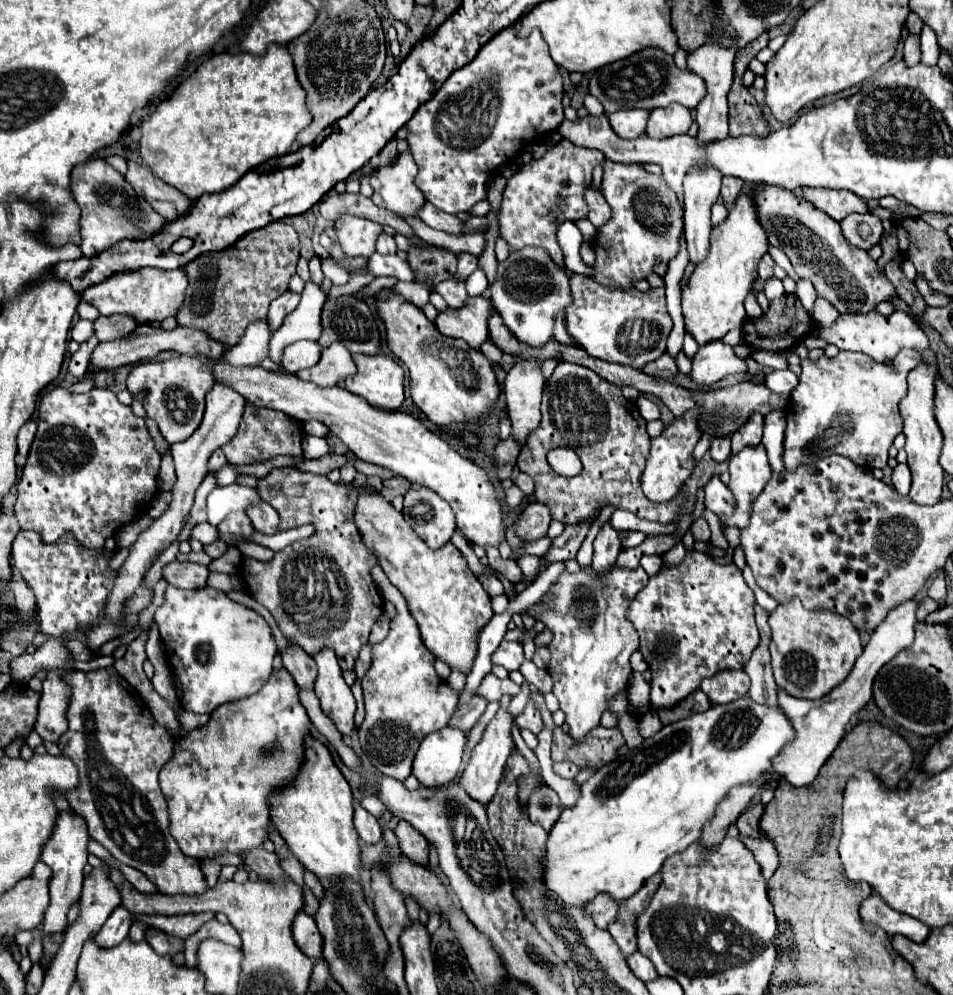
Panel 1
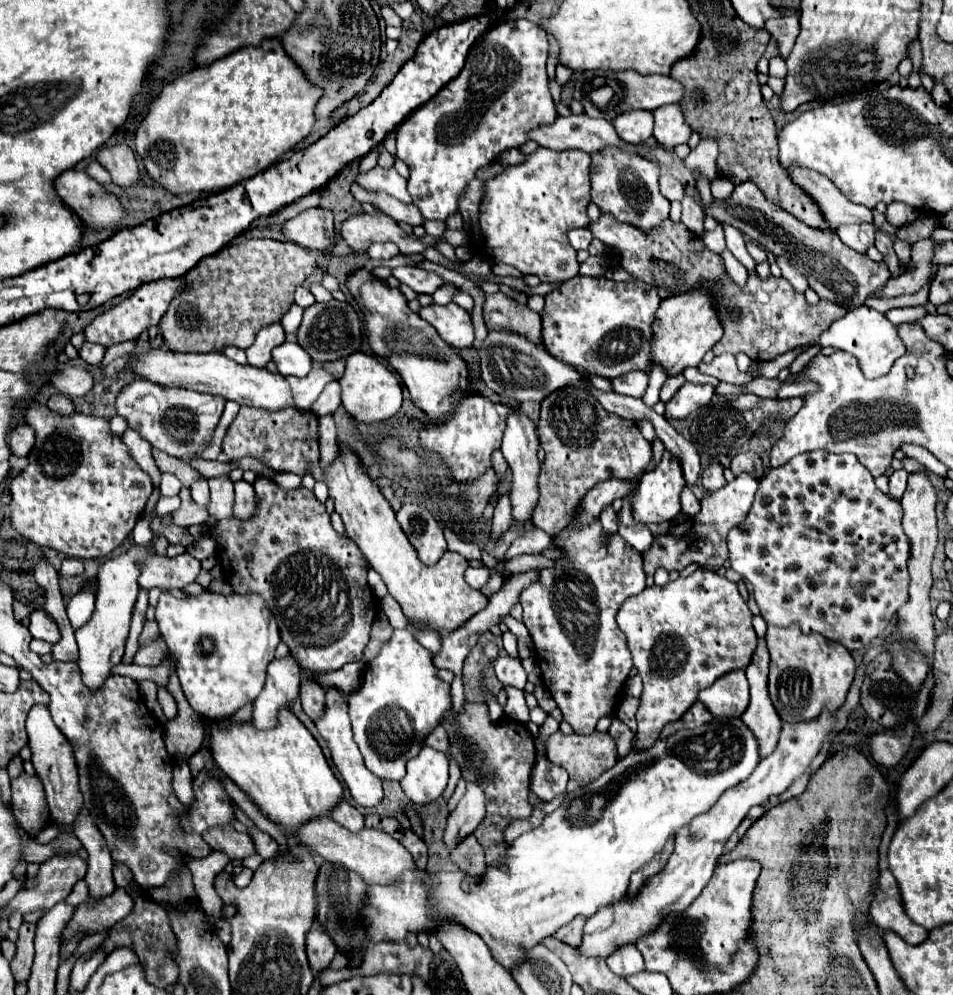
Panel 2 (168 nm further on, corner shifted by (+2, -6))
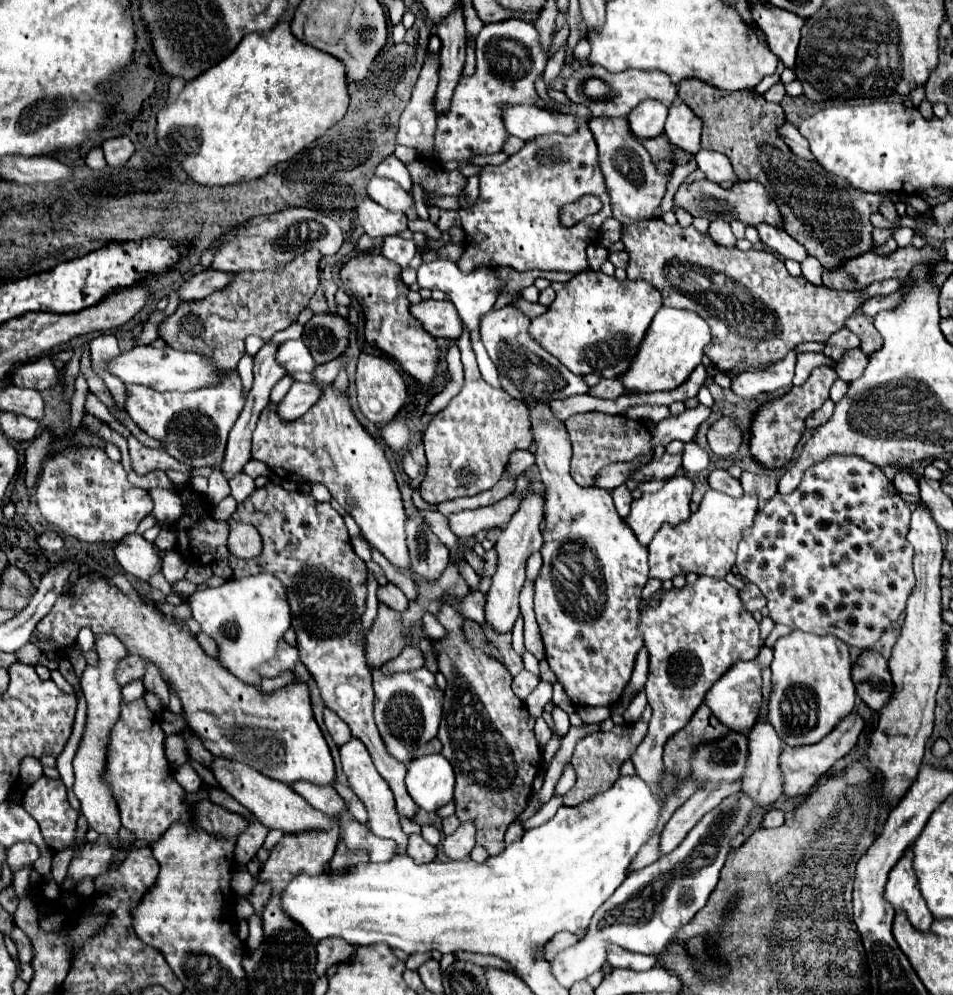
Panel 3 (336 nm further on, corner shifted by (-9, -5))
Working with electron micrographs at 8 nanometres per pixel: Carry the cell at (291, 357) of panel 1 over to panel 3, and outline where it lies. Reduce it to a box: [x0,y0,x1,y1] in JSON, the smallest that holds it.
[277,340,317,372]

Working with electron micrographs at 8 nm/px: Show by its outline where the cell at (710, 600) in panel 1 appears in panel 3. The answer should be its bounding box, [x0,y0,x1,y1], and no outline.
[631,576,761,782]

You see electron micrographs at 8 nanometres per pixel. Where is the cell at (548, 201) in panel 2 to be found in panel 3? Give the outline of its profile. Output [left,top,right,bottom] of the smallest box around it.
[459,118,611,274]

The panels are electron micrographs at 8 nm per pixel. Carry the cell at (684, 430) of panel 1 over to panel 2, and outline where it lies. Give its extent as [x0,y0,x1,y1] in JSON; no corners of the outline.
[632,451,686,525]

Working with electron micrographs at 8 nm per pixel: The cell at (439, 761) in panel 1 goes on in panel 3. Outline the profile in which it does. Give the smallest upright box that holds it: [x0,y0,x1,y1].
[407,754,455,810]

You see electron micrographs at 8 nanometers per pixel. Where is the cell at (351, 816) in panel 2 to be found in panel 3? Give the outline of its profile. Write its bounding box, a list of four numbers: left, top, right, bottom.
[291,782,347,816]

